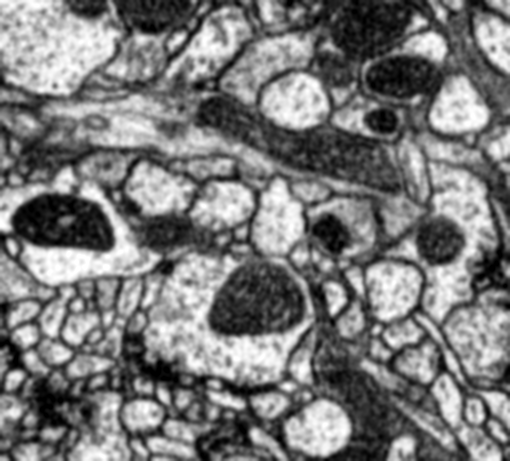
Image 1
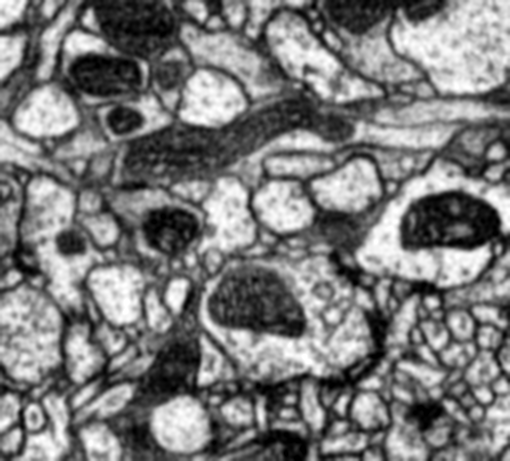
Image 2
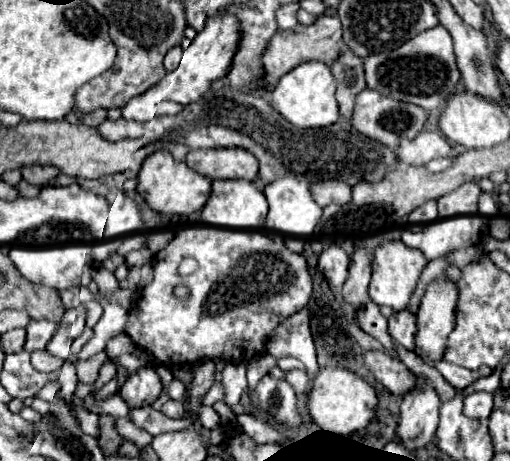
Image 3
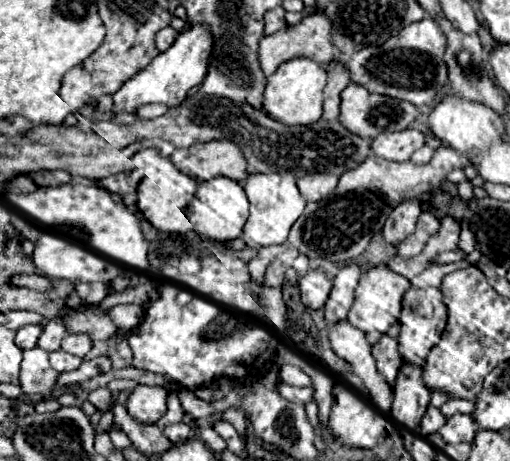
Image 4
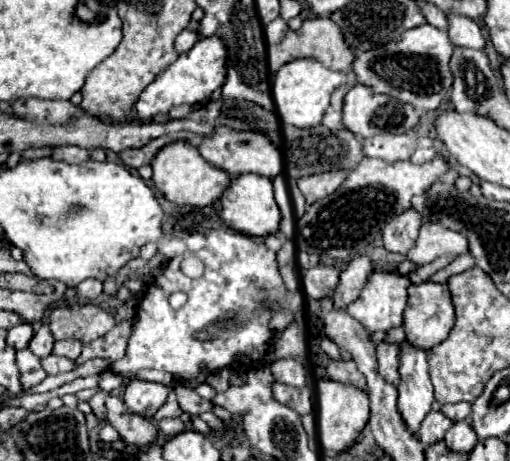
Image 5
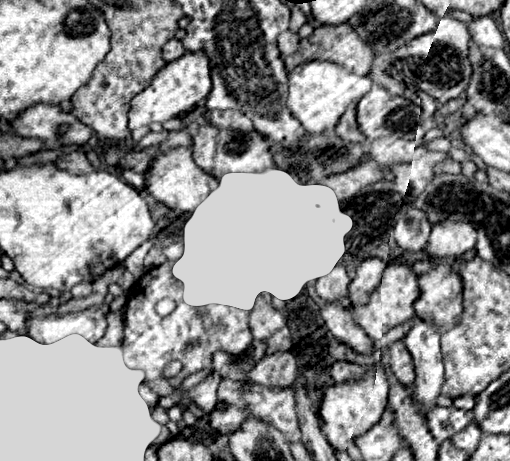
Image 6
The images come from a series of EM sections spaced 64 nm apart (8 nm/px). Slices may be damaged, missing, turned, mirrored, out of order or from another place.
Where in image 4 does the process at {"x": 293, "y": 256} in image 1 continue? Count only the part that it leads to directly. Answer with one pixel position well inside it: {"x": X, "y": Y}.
{"x": 274, "y": 276}

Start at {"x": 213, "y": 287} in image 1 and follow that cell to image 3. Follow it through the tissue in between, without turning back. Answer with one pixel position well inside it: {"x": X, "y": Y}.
{"x": 245, "y": 285}

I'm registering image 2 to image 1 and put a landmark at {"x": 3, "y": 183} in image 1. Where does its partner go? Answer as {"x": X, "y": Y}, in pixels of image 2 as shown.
{"x": 506, "y": 183}

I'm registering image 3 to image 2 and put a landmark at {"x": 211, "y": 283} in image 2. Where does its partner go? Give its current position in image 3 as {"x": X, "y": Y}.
{"x": 301, "y": 257}

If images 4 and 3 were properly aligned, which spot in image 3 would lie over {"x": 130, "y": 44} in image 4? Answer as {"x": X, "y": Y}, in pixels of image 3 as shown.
{"x": 138, "y": 64}

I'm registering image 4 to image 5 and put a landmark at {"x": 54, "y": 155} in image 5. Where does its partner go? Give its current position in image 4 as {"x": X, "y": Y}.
{"x": 46, "y": 182}

